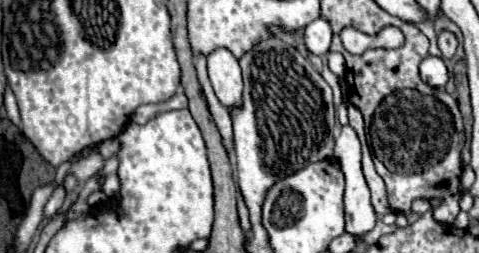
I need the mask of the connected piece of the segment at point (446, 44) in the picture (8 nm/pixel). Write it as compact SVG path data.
M443 31L443 33L439 35L439 49L441 49L441 57L443 57L445 61L451 59L451 57L455 55L455 49L457 49L457 39L455 39L455 35L449 33L449 31Z

